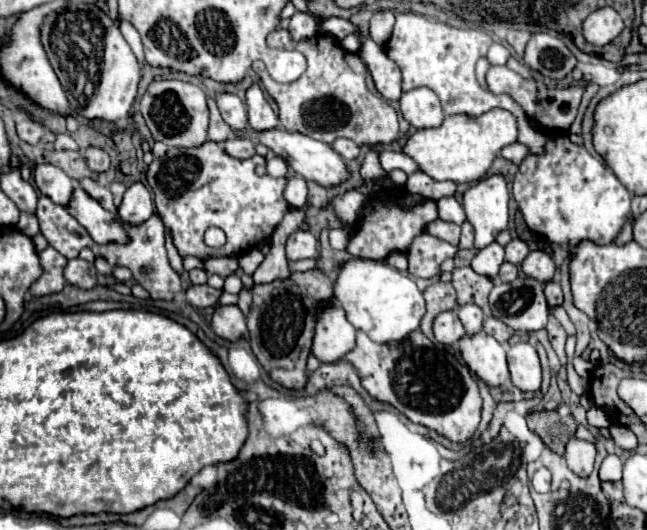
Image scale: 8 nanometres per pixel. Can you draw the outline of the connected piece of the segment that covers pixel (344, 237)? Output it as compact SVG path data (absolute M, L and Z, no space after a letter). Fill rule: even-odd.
M341 228L341 230L331 230L329 240L331 240L331 246L333 246L335 250L345 250L345 246L347 246L347 242L349 242L349 234L347 234L343 228Z

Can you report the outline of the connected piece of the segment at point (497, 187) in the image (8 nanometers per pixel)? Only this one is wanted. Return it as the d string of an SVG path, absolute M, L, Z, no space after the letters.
M491 176L479 180L463 194L463 208L465 214L471 218L483 218L483 228L477 230L475 248L485 248L487 244L495 242L497 234L507 230L509 226L509 190L501 176Z

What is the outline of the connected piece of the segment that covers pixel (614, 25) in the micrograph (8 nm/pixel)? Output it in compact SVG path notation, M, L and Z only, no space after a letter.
M609 6L595 10L583 22L583 36L593 46L609 44L613 38L617 38L621 34L621 30L623 30L623 20Z

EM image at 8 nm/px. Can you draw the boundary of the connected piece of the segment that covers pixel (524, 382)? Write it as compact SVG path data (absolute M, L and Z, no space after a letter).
M529 342L511 344L507 350L511 382L523 392L539 392L541 388L541 362L537 350Z

